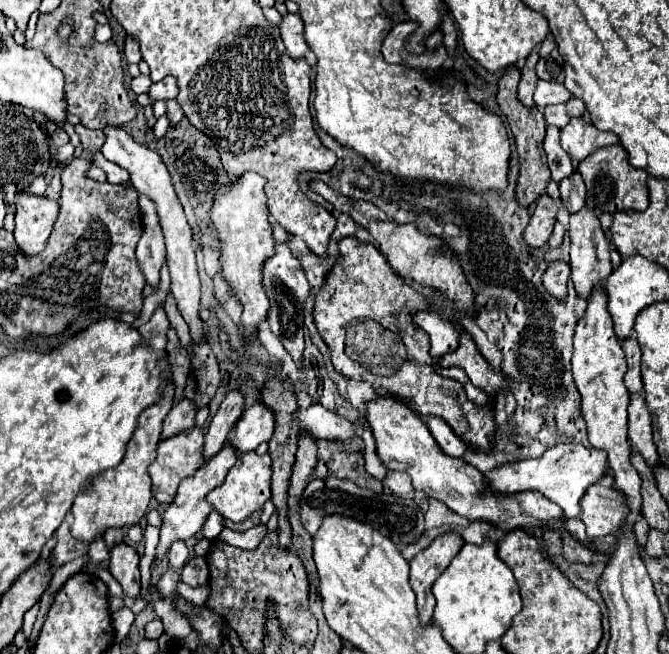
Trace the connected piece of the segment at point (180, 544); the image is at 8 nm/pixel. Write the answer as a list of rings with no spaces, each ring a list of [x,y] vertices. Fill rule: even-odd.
[[[175,541],[169,547],[169,563],[171,563],[171,567],[181,569],[187,561],[189,561],[189,549],[187,549],[185,541]]]

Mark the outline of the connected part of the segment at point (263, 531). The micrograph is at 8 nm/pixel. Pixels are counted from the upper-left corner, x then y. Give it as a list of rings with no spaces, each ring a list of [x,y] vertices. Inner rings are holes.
[[[257,525],[249,531],[233,531],[233,529],[223,529],[221,535],[217,537],[219,541],[225,541],[233,547],[245,549],[245,551],[255,551],[259,547],[259,543],[263,541],[263,537],[267,535],[267,525]]]

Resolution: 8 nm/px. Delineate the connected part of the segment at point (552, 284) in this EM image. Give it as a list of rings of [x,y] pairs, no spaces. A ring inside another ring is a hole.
[[[555,261],[549,265],[549,269],[545,271],[543,275],[543,285],[545,289],[557,297],[559,301],[565,301],[567,297],[567,281],[569,281],[569,275],[571,275],[571,269],[565,261]]]

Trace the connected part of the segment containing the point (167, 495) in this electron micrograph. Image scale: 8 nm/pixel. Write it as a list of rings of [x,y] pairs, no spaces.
[[[193,427],[189,431],[183,431],[181,435],[169,437],[169,439],[159,443],[157,459],[149,467],[149,475],[153,479],[153,497],[159,503],[171,503],[175,499],[175,495],[177,495],[177,487],[179,487],[181,479],[191,477],[205,463],[203,447],[205,447],[205,435],[203,435],[203,431],[199,427]]]

